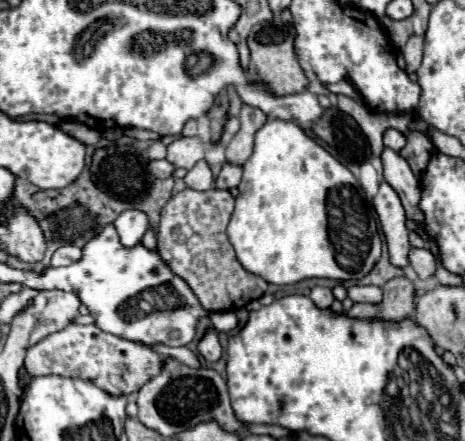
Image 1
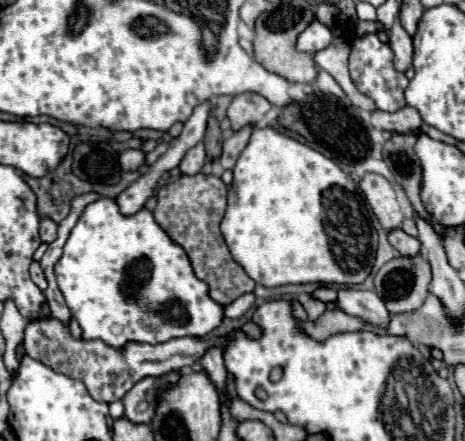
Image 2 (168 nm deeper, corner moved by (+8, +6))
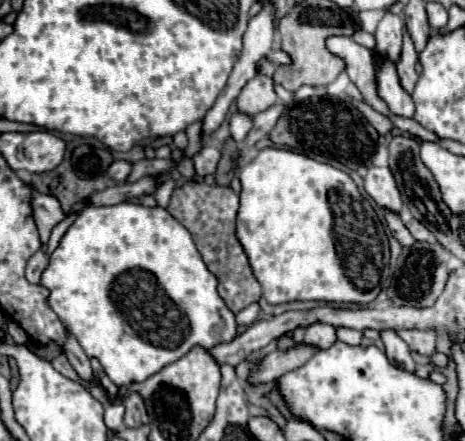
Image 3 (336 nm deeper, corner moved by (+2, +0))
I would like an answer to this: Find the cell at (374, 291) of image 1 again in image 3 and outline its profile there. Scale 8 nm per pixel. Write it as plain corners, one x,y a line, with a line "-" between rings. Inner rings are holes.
386,328
380,332
380,338
386,346
386,356
390,356
390,360
394,364
398,364
400,368
406,368
406,370
414,370
414,360
412,360
412,352
408,348
408,344
398,336
396,330
392,328

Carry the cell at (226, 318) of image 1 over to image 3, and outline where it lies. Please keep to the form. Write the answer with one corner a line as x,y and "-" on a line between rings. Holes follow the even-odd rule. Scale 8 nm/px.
254,302
254,304
246,306
244,310
240,310
240,312
236,314
236,322
238,322
238,324
244,324
244,326
250,326
250,324
256,320
258,312
260,312
260,306

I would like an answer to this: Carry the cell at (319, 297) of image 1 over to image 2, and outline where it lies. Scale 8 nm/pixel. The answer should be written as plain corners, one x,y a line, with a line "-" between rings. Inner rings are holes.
302,294
302,296
298,296
298,300
300,300
300,304
304,306
304,310
306,310
306,314
308,314
308,320
316,320
316,318
320,318
322,314
324,314
324,310
326,310
326,306
322,304
322,302
318,302
318,300
312,300
308,294

